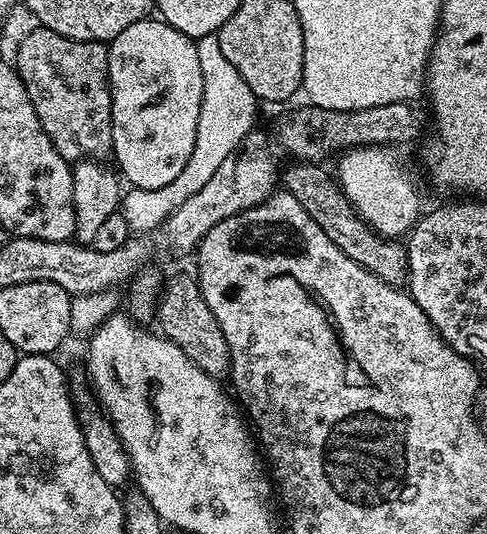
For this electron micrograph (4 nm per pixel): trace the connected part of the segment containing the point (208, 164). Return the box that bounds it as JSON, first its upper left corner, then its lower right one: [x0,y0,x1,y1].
[120,34,260,235]

